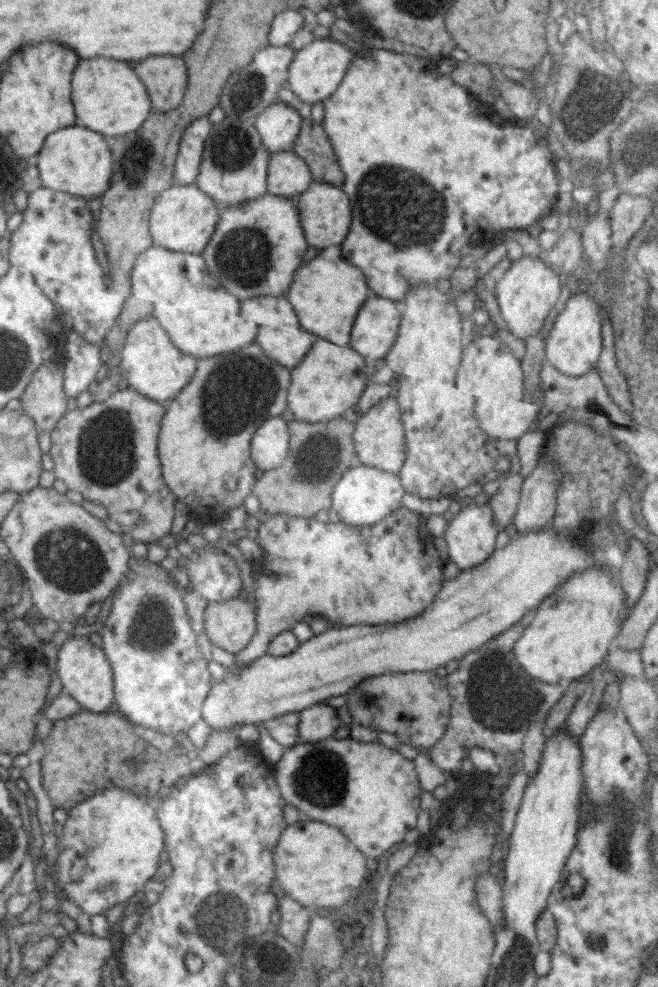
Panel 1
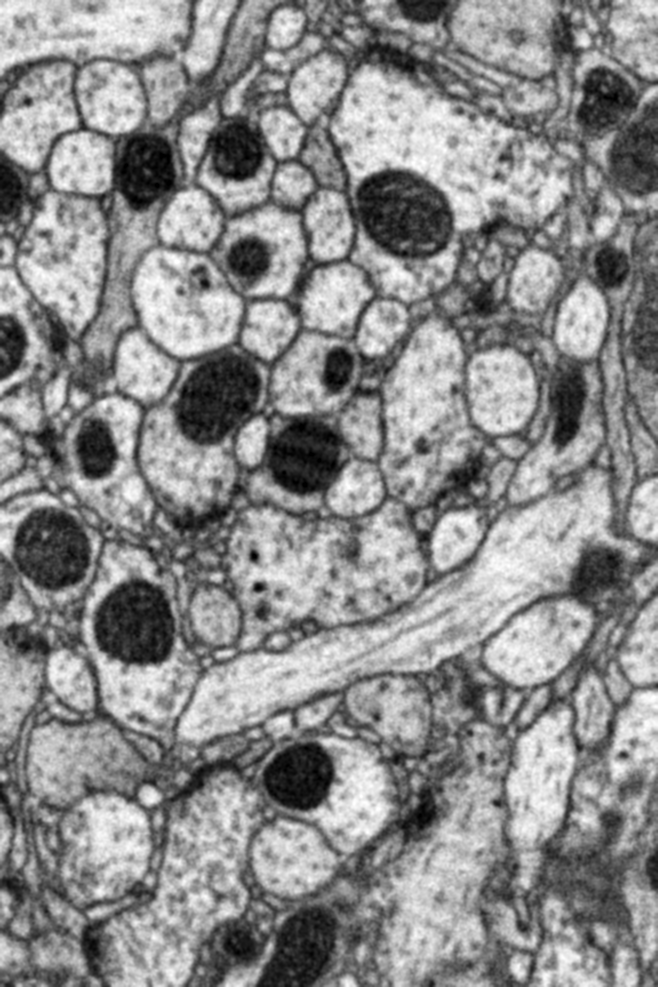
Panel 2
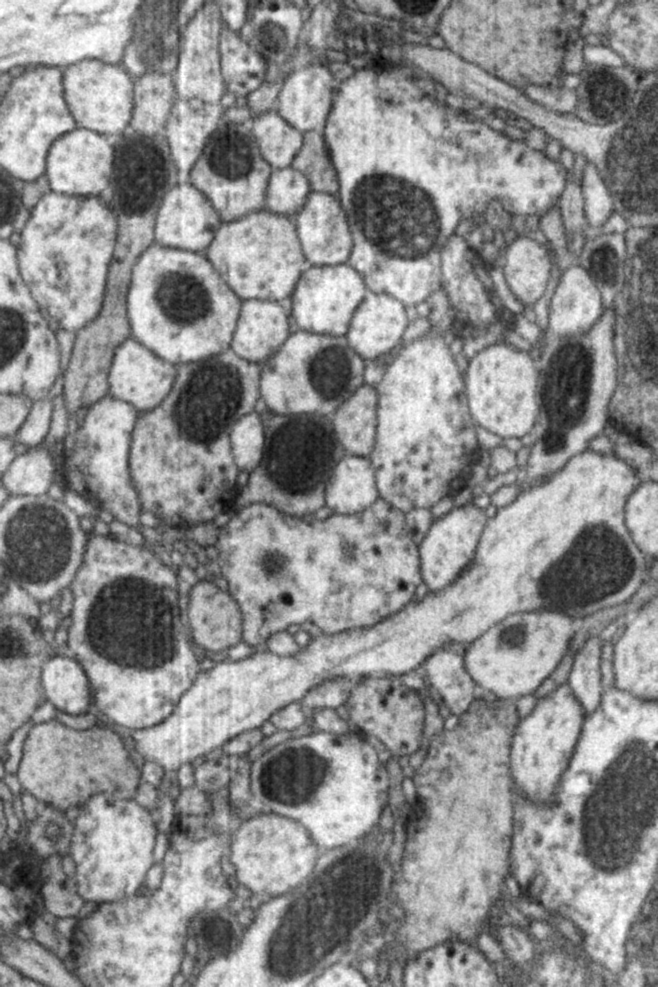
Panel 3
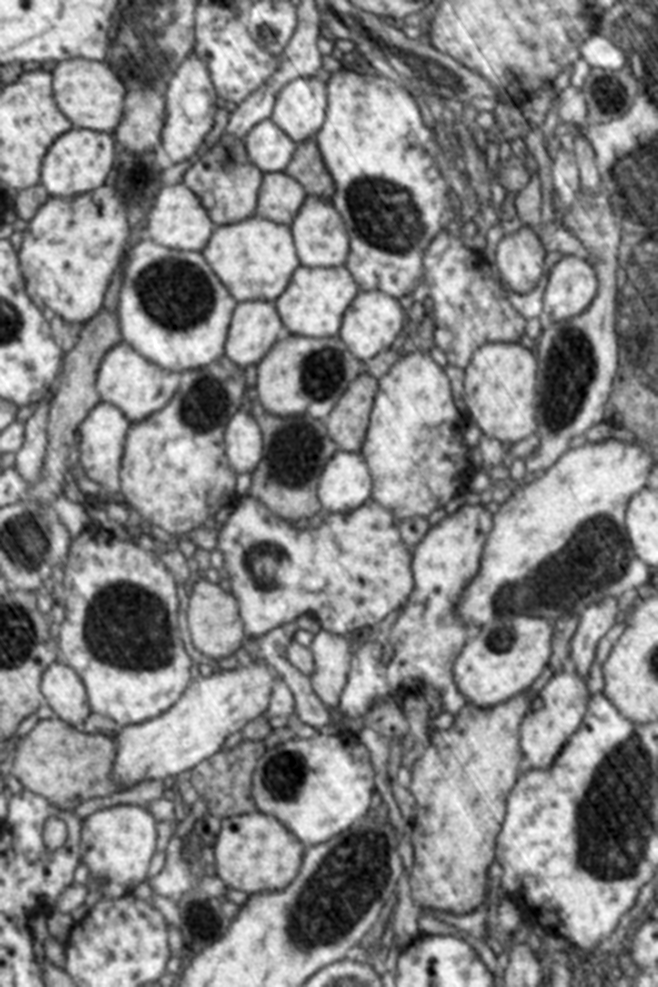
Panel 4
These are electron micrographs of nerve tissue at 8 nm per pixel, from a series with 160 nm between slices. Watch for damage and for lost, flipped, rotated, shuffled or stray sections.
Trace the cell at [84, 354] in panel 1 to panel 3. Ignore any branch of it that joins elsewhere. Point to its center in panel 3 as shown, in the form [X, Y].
[38, 424]

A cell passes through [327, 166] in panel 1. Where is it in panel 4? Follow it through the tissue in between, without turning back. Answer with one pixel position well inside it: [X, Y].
[307, 167]

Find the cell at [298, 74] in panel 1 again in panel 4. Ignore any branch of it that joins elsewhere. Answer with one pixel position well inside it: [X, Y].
[300, 109]

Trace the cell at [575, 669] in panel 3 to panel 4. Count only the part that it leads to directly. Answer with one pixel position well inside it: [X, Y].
[598, 619]

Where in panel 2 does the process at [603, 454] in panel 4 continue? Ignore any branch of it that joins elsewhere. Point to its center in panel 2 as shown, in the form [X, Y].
[565, 544]

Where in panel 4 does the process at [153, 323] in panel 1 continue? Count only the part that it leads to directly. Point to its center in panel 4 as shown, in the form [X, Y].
[127, 380]

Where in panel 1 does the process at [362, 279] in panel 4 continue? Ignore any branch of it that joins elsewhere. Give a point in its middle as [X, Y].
[428, 169]

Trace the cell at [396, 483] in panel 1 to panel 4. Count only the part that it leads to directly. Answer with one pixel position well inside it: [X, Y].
[346, 483]

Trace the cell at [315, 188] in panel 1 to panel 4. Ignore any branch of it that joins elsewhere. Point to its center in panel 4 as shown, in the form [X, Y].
[319, 235]

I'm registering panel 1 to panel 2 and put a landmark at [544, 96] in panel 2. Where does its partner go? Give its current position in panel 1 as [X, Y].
[533, 94]

